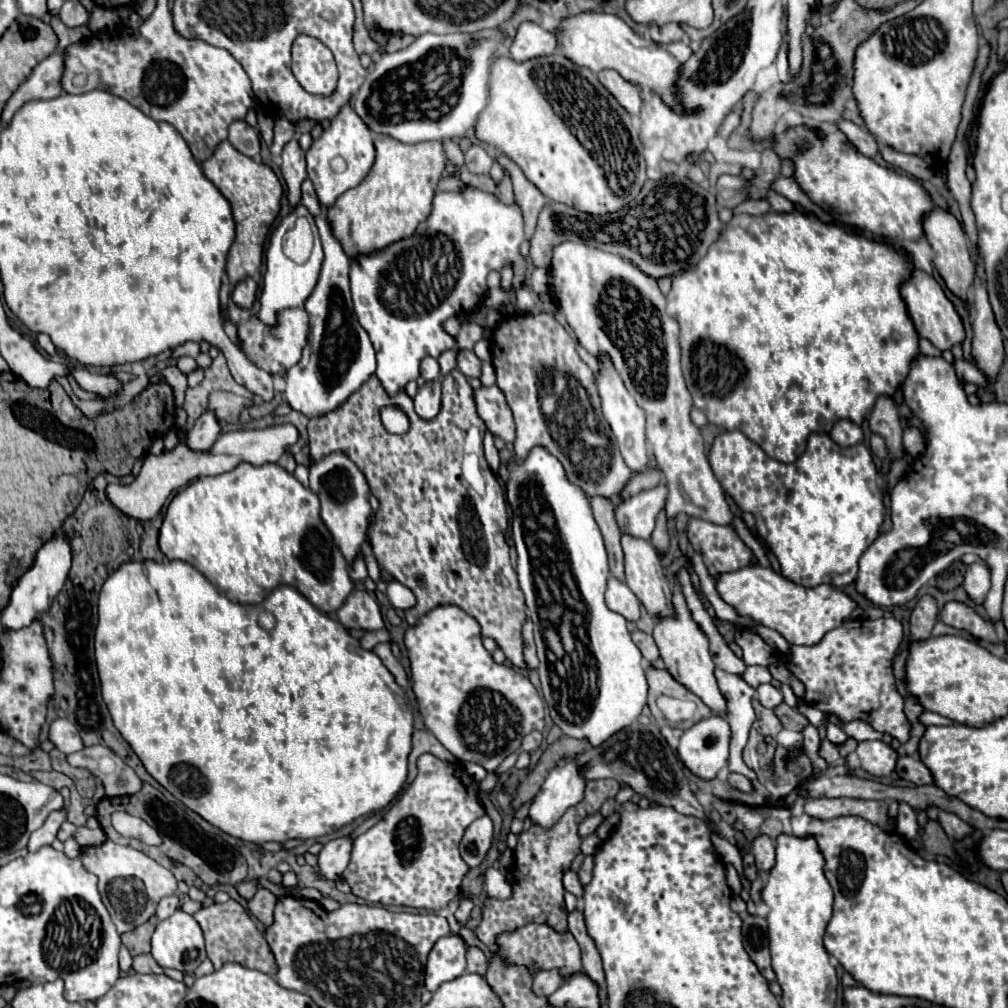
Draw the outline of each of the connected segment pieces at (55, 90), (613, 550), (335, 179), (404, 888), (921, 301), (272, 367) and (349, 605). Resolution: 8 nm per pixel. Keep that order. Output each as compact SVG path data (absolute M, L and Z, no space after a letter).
M52 53L44 61L40 61L30 77L18 87L18 91L8 99L4 113L2 113L2 125L6 125L12 115L32 99L54 99L62 93L62 71L64 71L64 53Z
M594 497L592 499L592 511L596 517L596 523L600 525L600 531L604 535L606 551L608 551L608 563L610 573L618 579L624 579L624 559L622 559L622 547L620 547L620 527L614 517L614 505L608 497Z
M344 105L342 111L332 119L332 125L324 129L324 133L312 143L312 147L306 151L306 163L308 179L314 183L320 205L326 209L332 207L344 191L356 187L368 175L374 163L372 133L356 115L356 111L350 109L350 105Z
M432 753L420 755L416 765L416 779L404 791L402 799L384 815L384 823L378 823L356 837L352 859L342 877L352 887L352 893L366 901L438 911L460 895L460 883L468 873L468 865L462 861L458 845L464 835L464 829L478 817L484 817L486 811L480 803L478 785L464 769L450 767L450 763L440 761Z
M912 269L910 277L900 285L900 295L906 303L908 315L918 331L920 337L930 339L940 351L942 349L950 349L956 343L964 341L964 327L962 327L962 319L958 317L954 305L948 301L948 297L944 295L942 287L936 283L934 277L926 275L922 269Z
M304 309L280 311L280 319L276 319L276 327L268 327L264 323L260 323L260 319L256 315L238 323L238 341L240 341L238 347L258 369L262 369L270 375L282 373L282 371L288 371L290 367L294 367L300 361L306 339L308 339L308 315Z
M354 589L346 603L336 611L338 621L348 629L364 629L364 631L378 631L384 627L380 607L376 599L368 591Z

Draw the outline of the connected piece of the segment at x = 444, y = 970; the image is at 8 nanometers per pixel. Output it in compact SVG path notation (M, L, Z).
M448 935L436 941L426 965L426 989L436 991L440 983L452 981L466 971L466 945L462 937Z

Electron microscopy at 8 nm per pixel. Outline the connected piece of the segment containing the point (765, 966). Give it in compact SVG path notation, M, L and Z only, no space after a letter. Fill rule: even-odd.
M744 915L744 925L742 925L742 943L750 959L756 963L760 973L768 979L774 981L776 975L770 967L770 953L768 953L768 927L766 919L756 917L756 915Z

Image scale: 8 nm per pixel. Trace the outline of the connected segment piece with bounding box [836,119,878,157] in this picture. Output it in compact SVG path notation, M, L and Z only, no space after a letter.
M846 119L838 121L836 127L848 137L848 141L850 141L862 155L866 155L866 157L874 157L874 155L878 153L878 147L876 147L872 135L870 135L866 129L862 129L862 127L858 127L856 123L846 121Z

